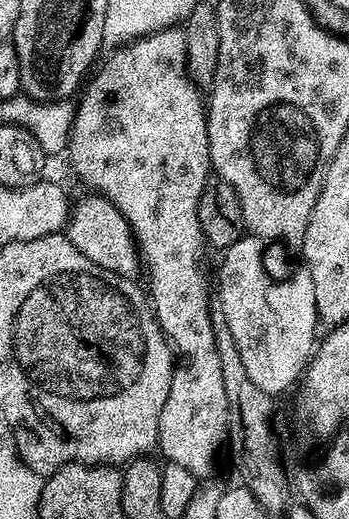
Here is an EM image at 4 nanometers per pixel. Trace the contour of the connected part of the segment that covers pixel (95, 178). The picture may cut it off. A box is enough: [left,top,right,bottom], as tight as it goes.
[66,27,228,481]

